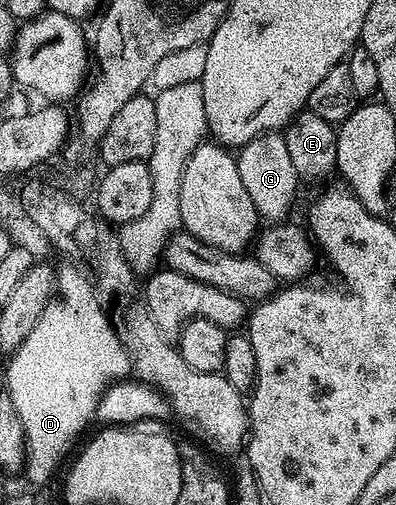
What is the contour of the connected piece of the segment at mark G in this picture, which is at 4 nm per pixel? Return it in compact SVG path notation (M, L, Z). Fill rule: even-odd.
M271 130L260 136L253 136L247 144L241 145L236 159L244 188L248 190L248 196L252 198L259 217L266 222L285 221L294 204L294 195L300 187L296 166L292 164L292 157L288 154L285 135L281 131Z

